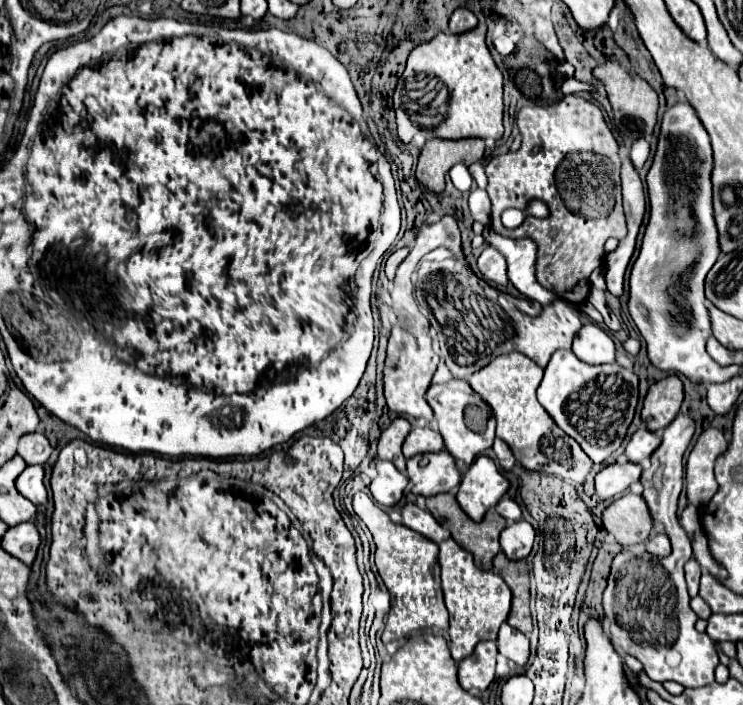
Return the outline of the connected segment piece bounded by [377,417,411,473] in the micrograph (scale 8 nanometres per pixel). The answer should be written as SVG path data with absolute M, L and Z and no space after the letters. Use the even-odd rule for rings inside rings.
M397 417L379 437L379 443L377 443L377 455L379 459L387 459L391 461L401 473L405 471L405 457L401 453L401 445L405 441L405 437L409 435L409 421L403 419L403 417Z

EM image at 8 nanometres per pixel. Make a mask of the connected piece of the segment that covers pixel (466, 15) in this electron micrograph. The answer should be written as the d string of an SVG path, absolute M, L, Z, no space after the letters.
M457 9L451 15L451 21L449 21L451 33L467 33L475 27L477 27L477 17L469 9Z

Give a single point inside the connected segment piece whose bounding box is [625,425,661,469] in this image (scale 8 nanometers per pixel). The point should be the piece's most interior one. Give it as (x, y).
(644, 442)

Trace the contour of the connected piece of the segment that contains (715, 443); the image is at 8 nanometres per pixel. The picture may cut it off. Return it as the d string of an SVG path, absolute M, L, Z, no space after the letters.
M705 429L695 447L687 457L685 467L685 485L687 485L687 499L695 507L703 507L713 495L717 481L713 477L715 459L727 449L727 439L719 429Z

